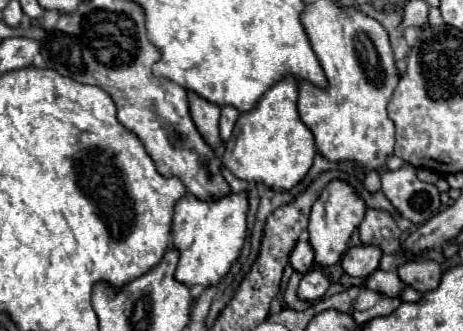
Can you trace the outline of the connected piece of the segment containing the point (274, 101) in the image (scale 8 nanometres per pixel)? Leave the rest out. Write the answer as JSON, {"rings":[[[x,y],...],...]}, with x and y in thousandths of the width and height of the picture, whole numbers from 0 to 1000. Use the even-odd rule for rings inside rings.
{"rings":[[[613,233],[583,263],[557,317],[523,341],[497,432],[488,432],[479,492],[514,541],[566,553],[587,577],[626,577],[639,565],[674,505],[683,444],[674,396],[652,372],[644,329],[644,257],[631,233]],[[492,438],[501,456],[492,456]]]}

